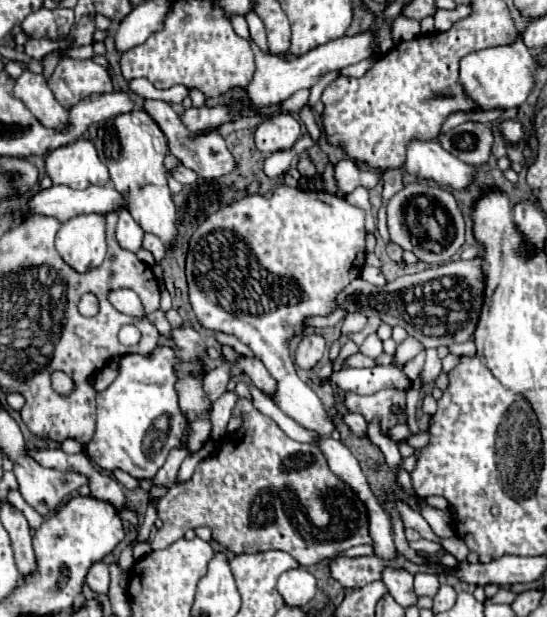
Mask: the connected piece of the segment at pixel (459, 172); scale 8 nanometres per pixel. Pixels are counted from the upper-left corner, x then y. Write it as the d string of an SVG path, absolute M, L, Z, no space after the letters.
M412 139L406 145L404 169L420 179L436 181L452 189L466 189L474 175L474 167L444 151L436 141Z

